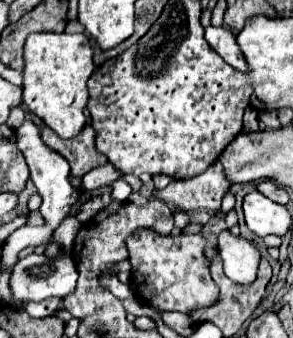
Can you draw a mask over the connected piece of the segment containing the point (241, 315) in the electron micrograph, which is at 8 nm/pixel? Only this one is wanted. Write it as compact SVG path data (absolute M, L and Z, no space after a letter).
M217 256L211 260L211 276L219 286L221 296L219 296L219 304L211 308L203 308L203 318L207 322L245 322L255 312L255 308L259 306L265 294L265 288L271 280L271 266L263 258L255 284L243 286L243 284L235 284L223 274L223 264Z

